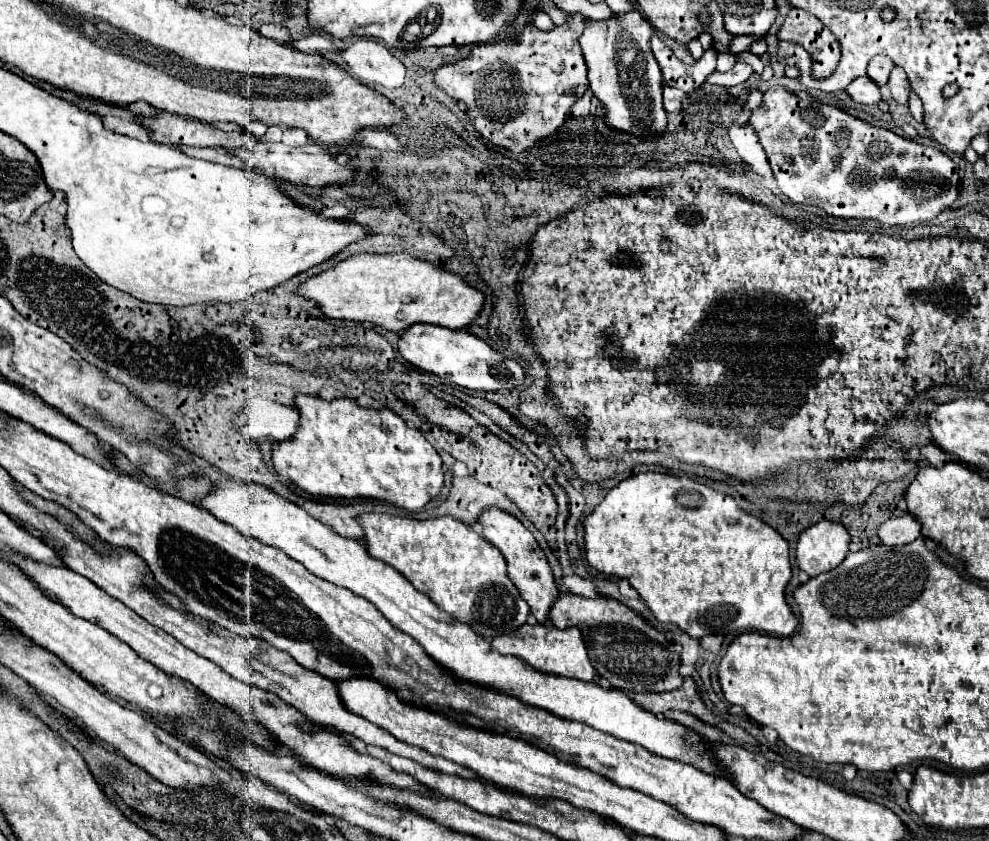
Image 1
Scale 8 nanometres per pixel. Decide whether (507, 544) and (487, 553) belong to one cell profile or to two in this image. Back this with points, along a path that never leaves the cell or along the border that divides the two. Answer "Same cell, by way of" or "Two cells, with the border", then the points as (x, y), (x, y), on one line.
Two cells, with the border (483, 536), (488, 542), (494, 544), (506, 559), (508, 578), (518, 589), (520, 596), (528, 603), (531, 613)

